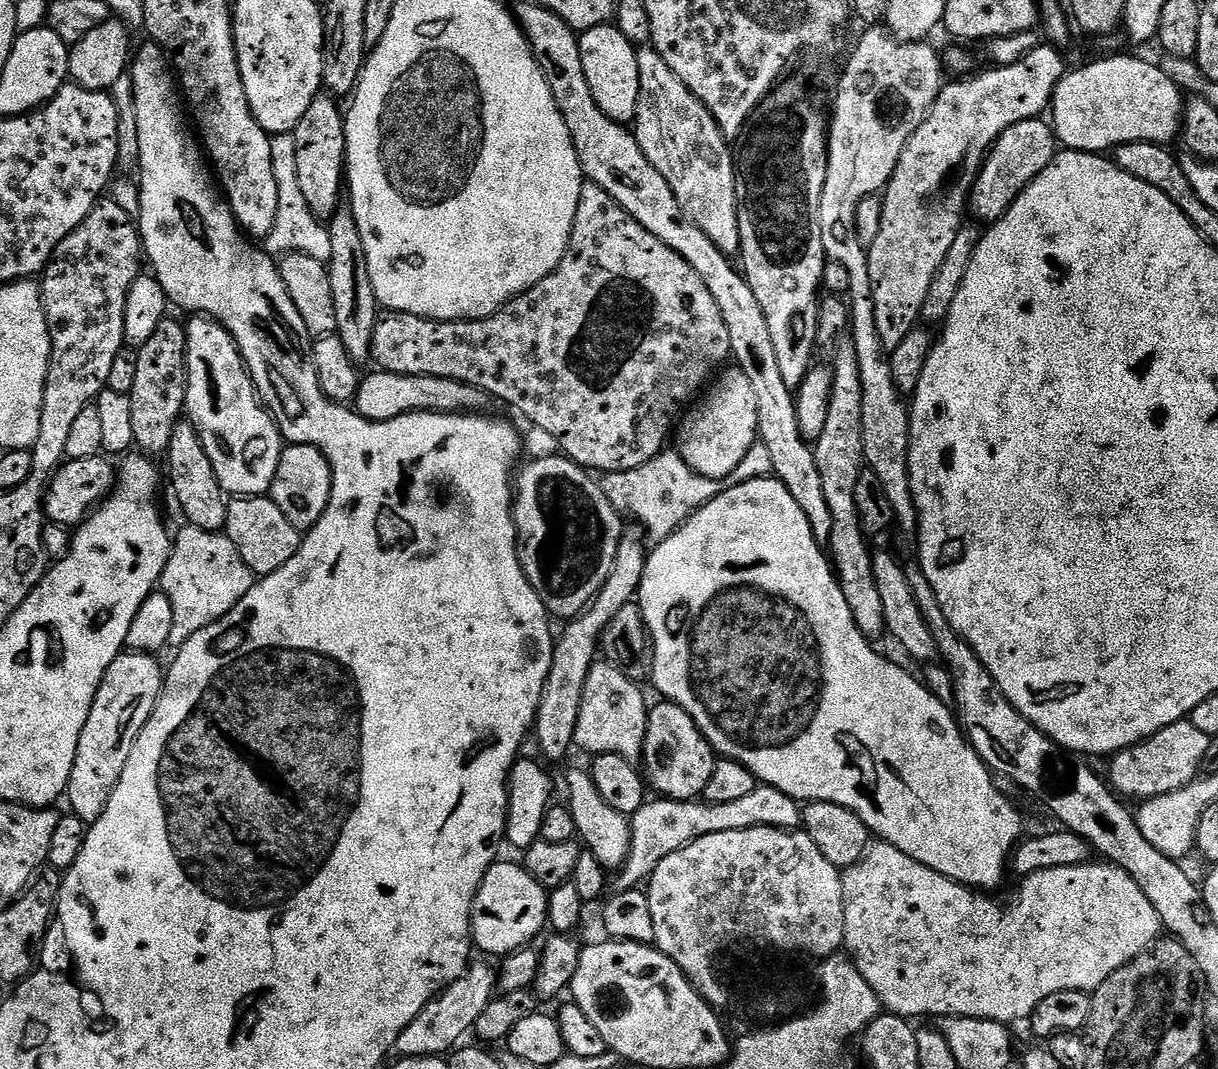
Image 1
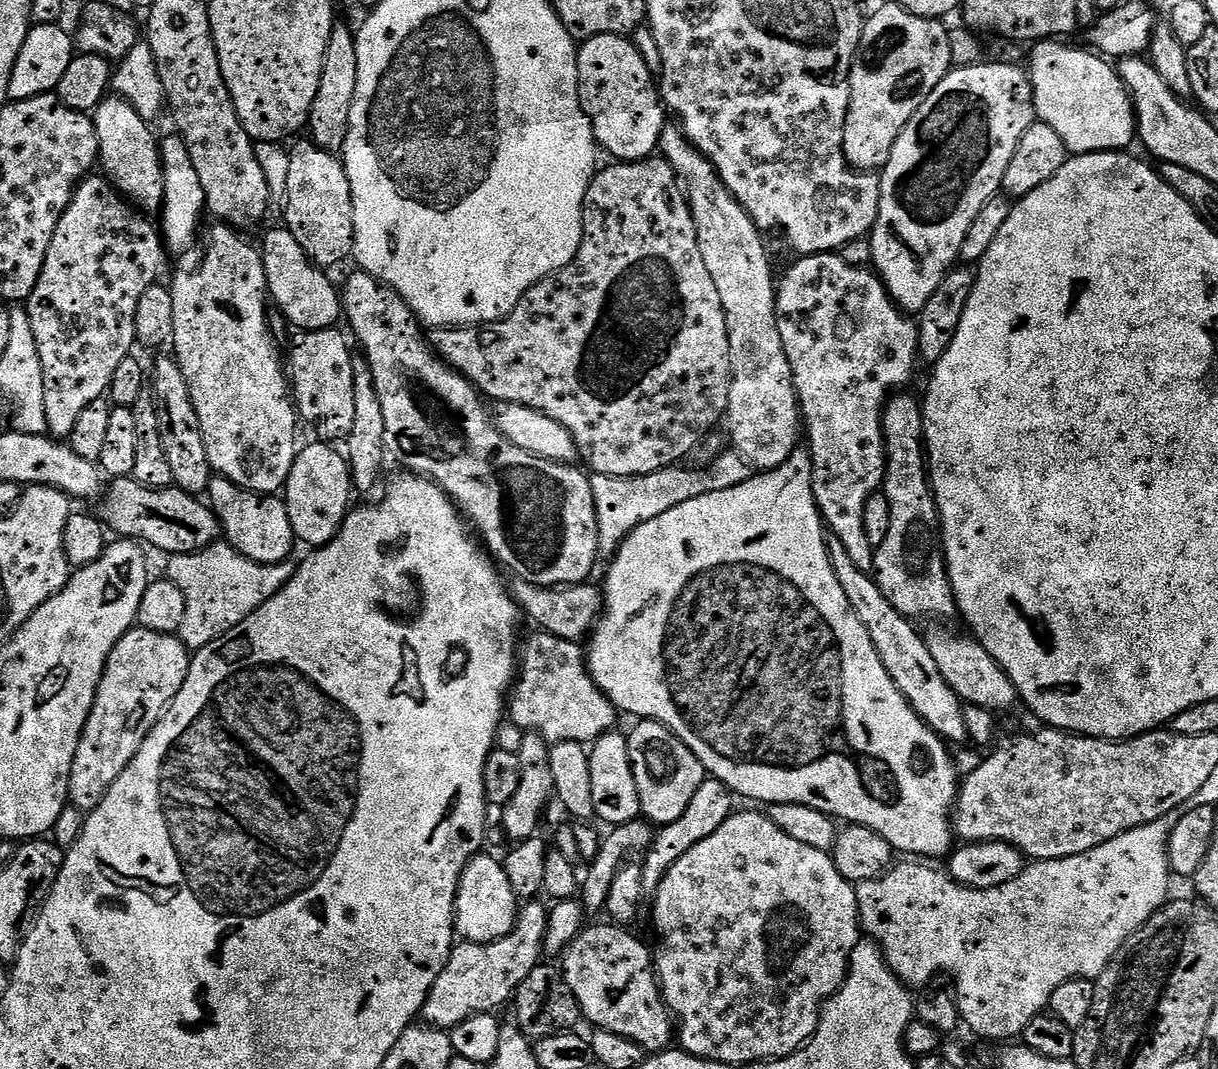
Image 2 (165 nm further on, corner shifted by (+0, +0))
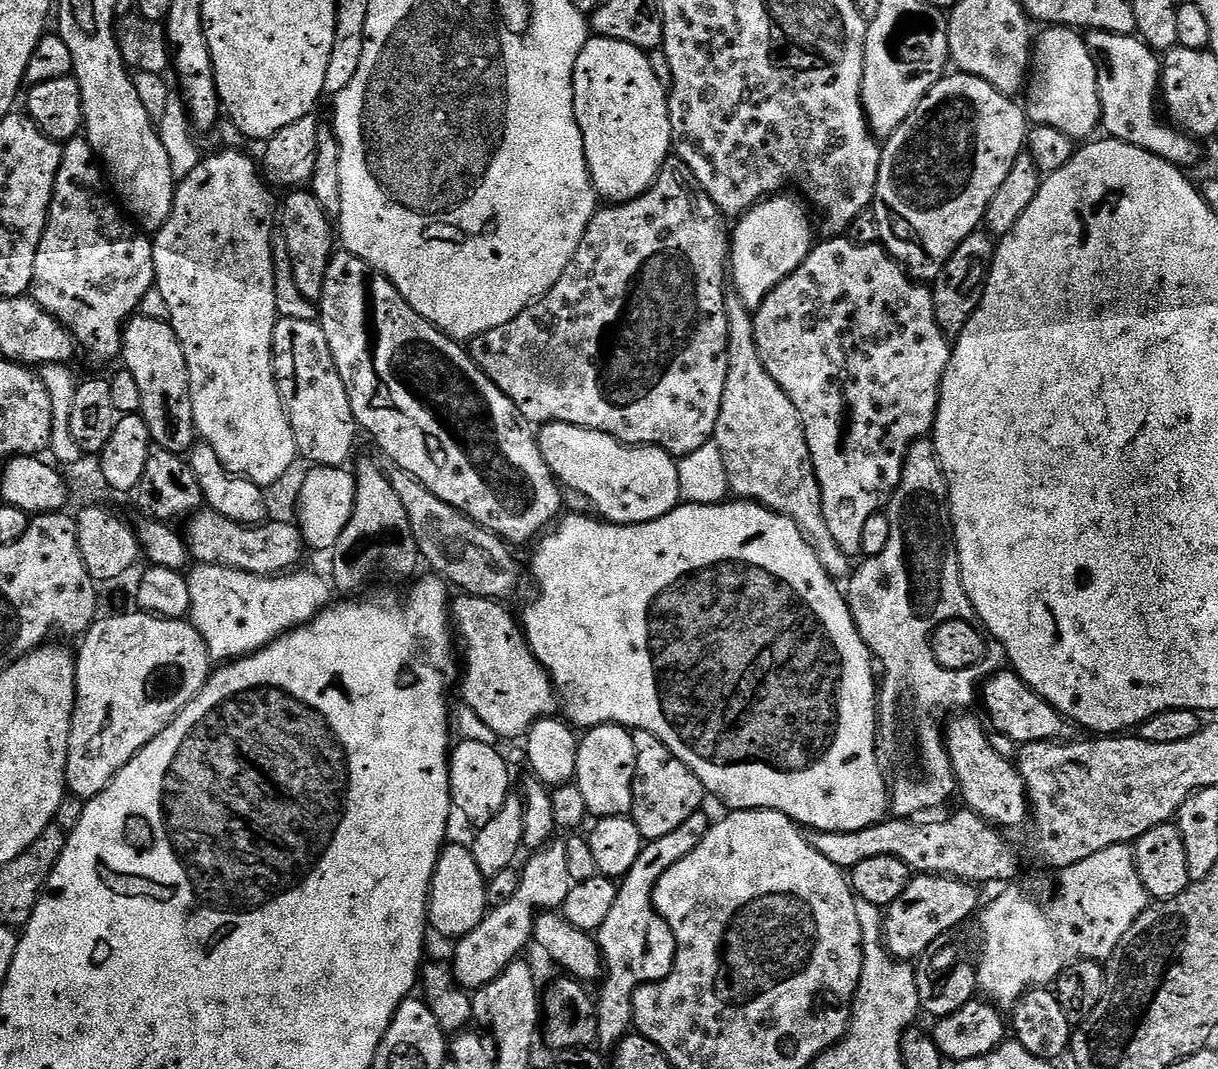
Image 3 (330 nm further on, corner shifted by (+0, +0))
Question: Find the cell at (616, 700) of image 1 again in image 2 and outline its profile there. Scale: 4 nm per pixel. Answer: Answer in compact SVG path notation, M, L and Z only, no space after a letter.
M533 631L533 636L522 644L522 667L518 672L518 679L510 693L510 703L506 712L520 730L536 732L549 745L562 742L595 742L600 736L613 731L617 727L616 716L618 709L608 700L608 695L594 682L588 672L586 652L580 644L551 636L549 632Z

